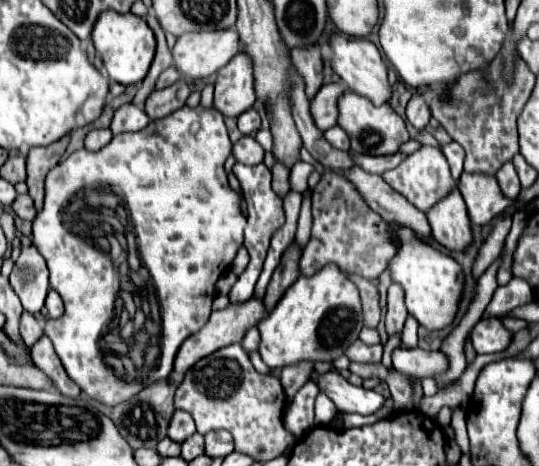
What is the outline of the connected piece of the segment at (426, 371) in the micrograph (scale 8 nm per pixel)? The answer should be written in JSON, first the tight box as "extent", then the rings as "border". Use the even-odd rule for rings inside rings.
{"extent":[392,347,448,377],"border":[[[396,347],[392,351],[392,367],[412,377],[430,377],[434,373],[442,373],[442,369],[448,367],[448,361],[440,351]]]}

